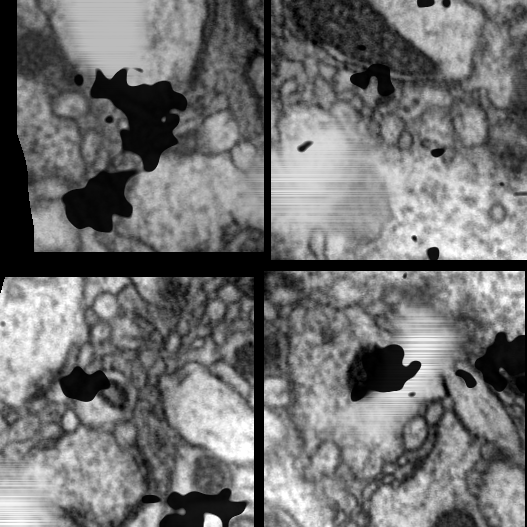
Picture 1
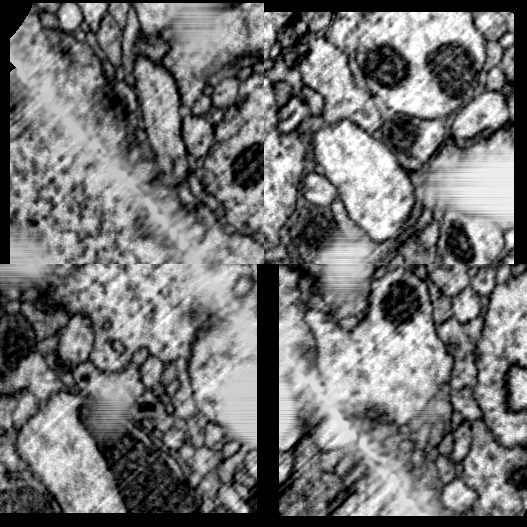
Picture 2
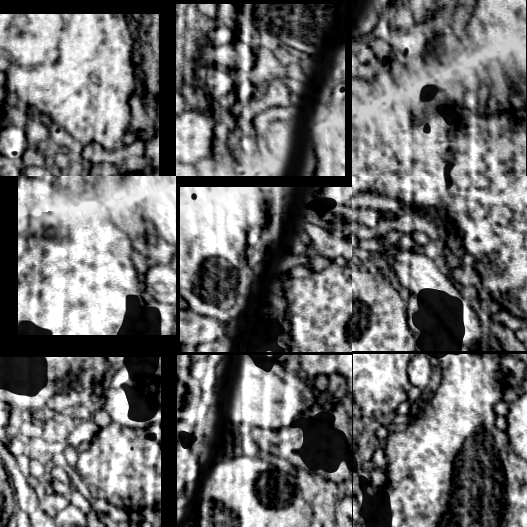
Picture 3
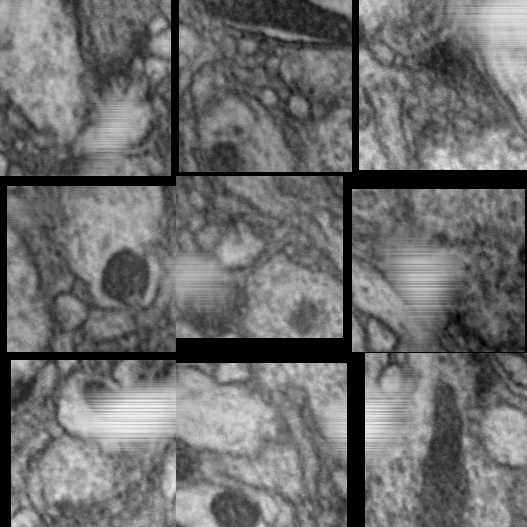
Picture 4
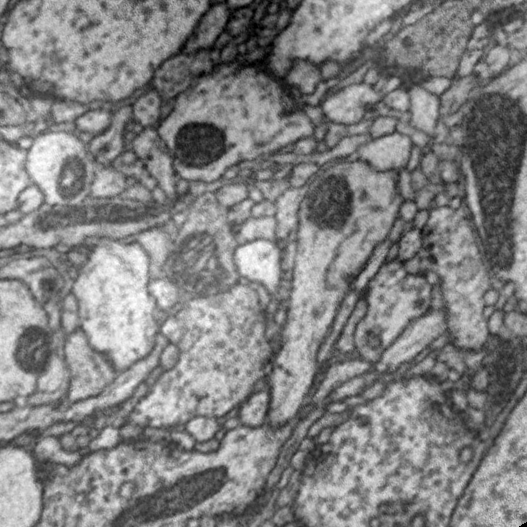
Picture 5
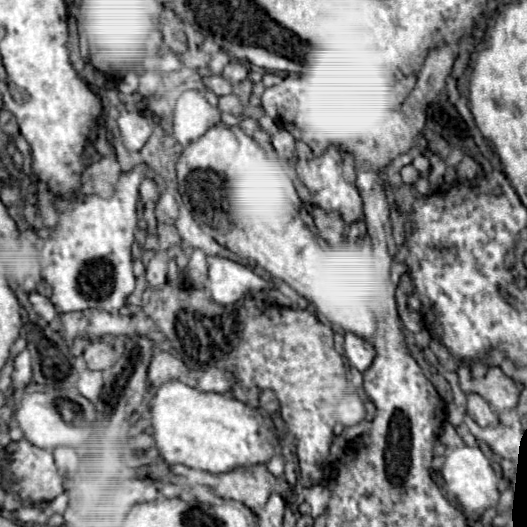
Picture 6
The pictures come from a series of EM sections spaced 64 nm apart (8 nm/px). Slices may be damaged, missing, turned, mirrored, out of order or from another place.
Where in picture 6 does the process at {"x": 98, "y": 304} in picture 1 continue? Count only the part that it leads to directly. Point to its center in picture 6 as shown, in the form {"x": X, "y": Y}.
{"x": 41, "y": 305}

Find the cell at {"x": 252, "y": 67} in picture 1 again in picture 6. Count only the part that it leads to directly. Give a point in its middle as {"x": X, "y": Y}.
{"x": 149, "y": 81}

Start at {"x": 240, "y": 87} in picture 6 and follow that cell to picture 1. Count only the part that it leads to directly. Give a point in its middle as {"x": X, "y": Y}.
{"x": 341, "y": 112}

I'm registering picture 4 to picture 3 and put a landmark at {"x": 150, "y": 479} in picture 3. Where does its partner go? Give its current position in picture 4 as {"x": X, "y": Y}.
{"x": 100, "y": 485}

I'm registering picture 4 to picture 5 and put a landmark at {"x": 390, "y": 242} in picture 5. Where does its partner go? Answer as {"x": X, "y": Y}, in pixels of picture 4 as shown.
{"x": 290, "y": 127}

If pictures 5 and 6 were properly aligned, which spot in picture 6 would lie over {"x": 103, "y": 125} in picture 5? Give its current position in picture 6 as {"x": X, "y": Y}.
{"x": 33, "y": 357}

